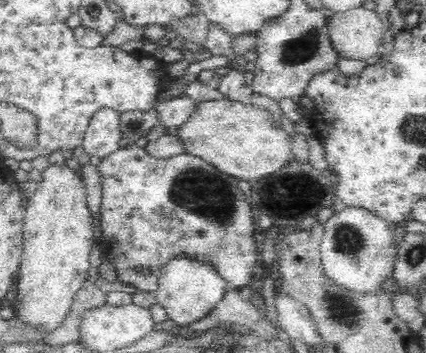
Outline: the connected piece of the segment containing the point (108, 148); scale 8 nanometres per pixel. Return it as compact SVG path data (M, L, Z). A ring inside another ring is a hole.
M104 107L96 110L84 133L82 147L94 161L113 153L123 145L121 133L121 112Z

